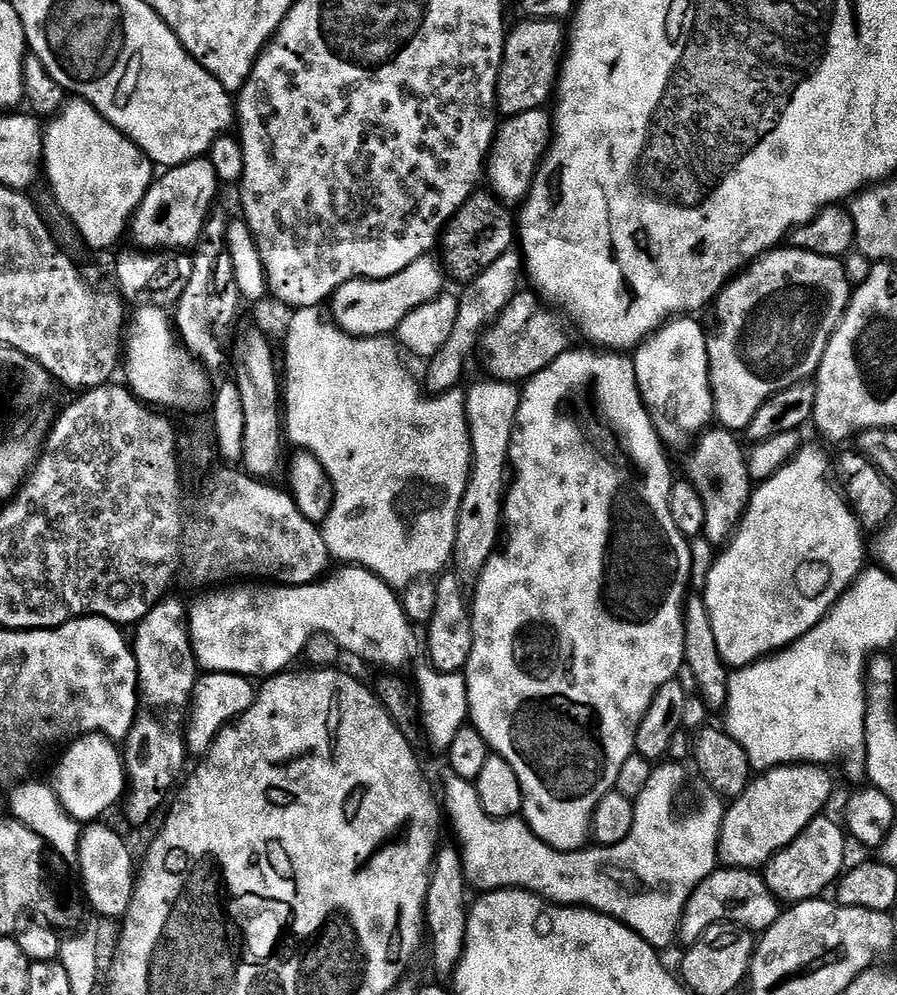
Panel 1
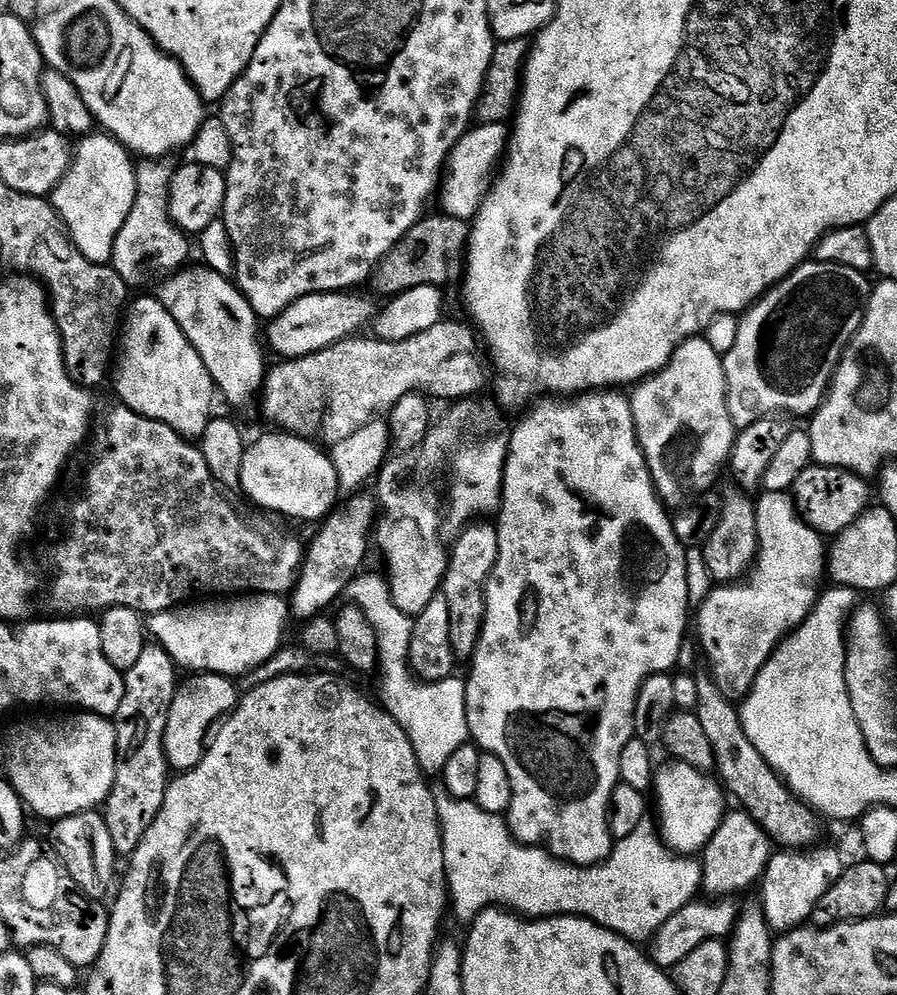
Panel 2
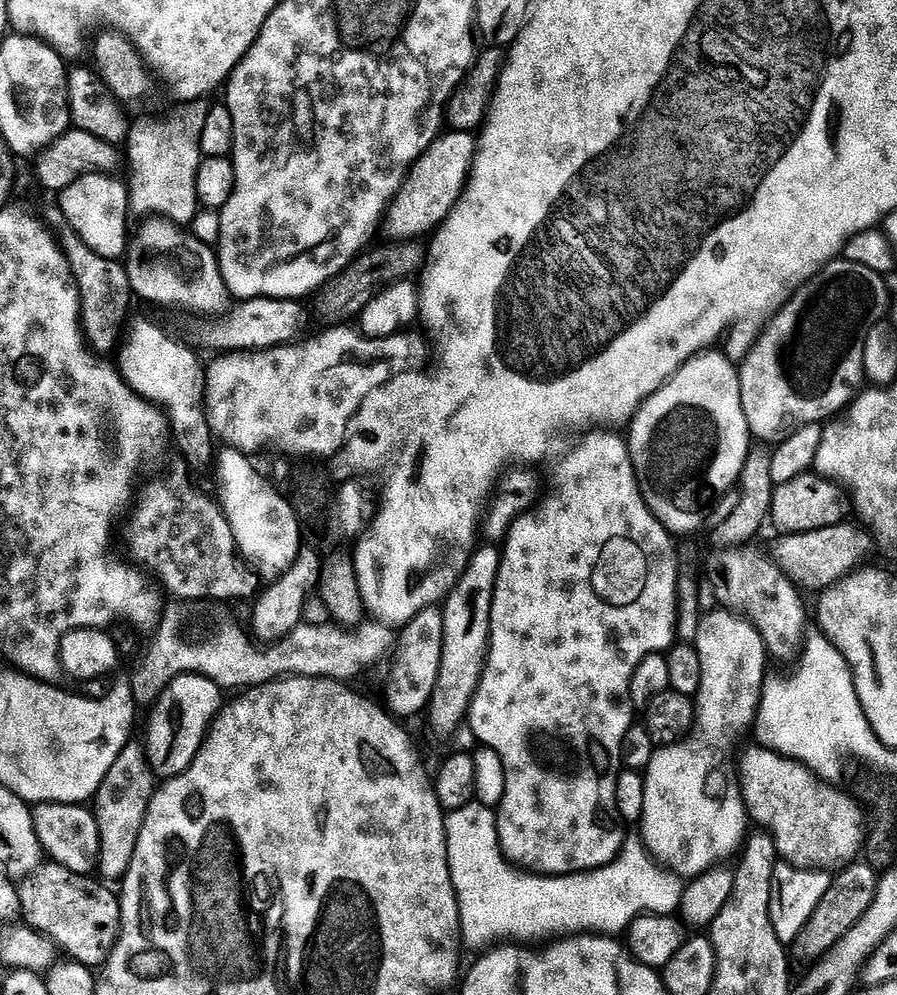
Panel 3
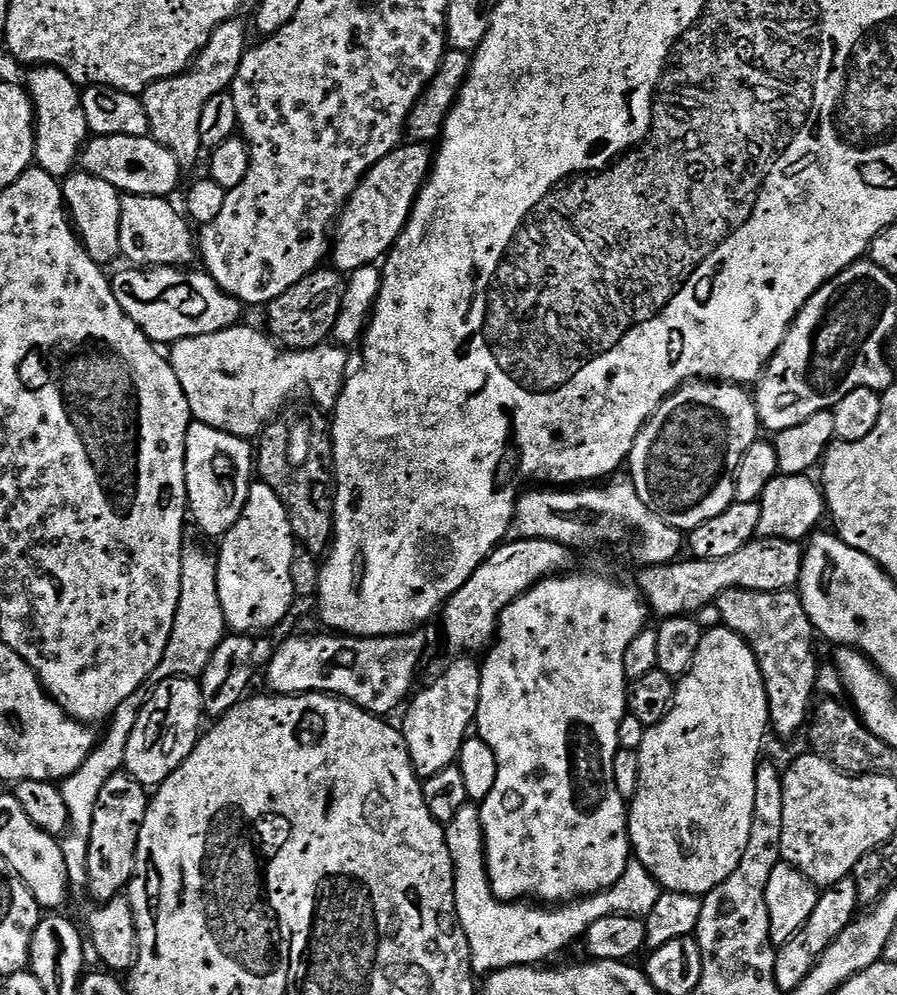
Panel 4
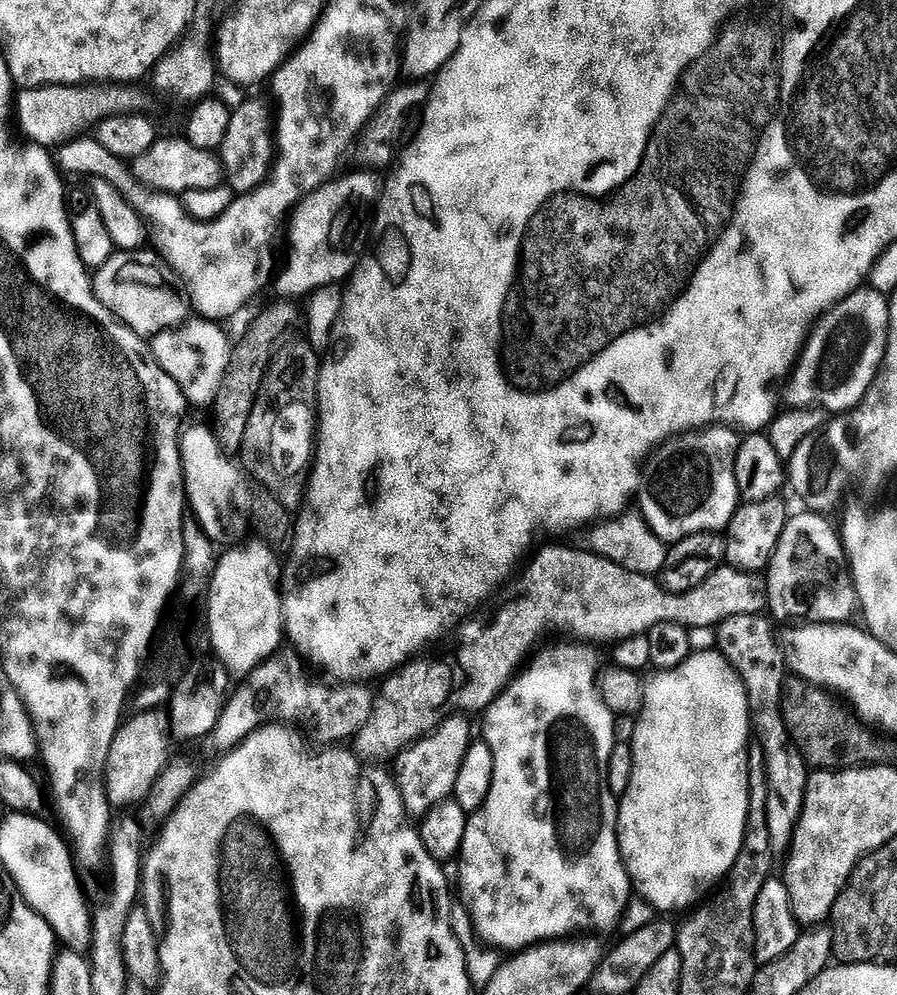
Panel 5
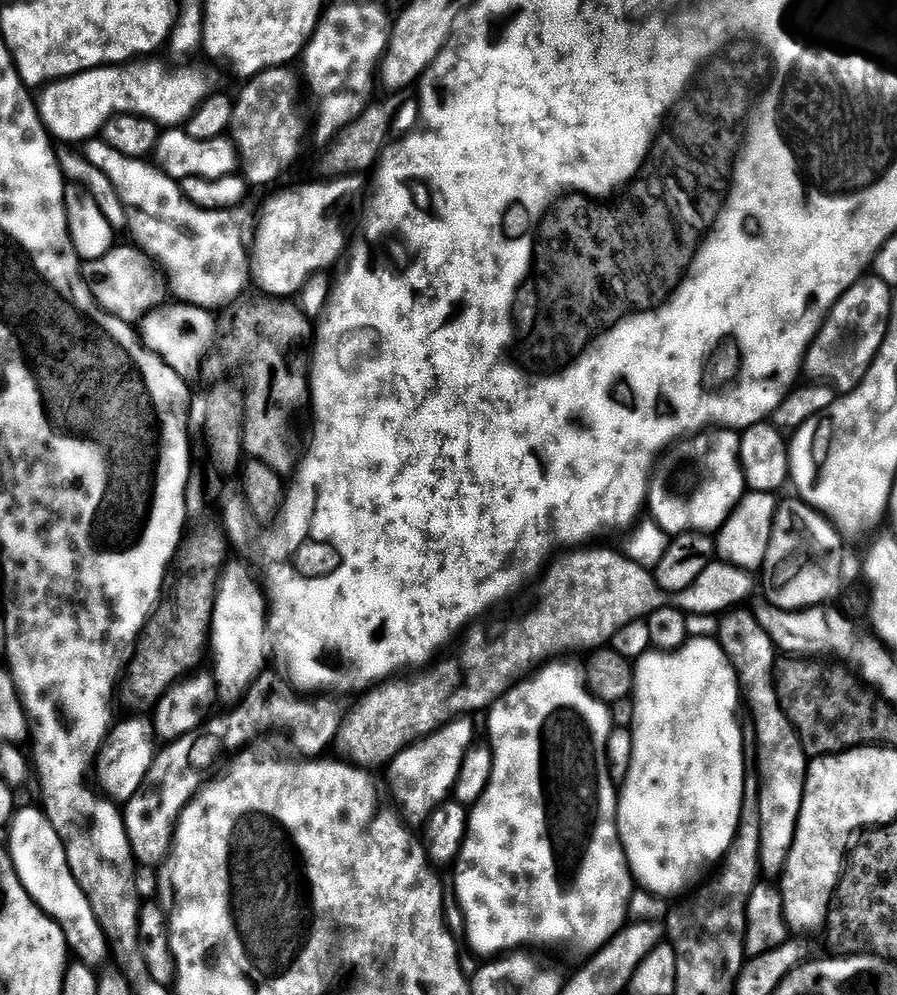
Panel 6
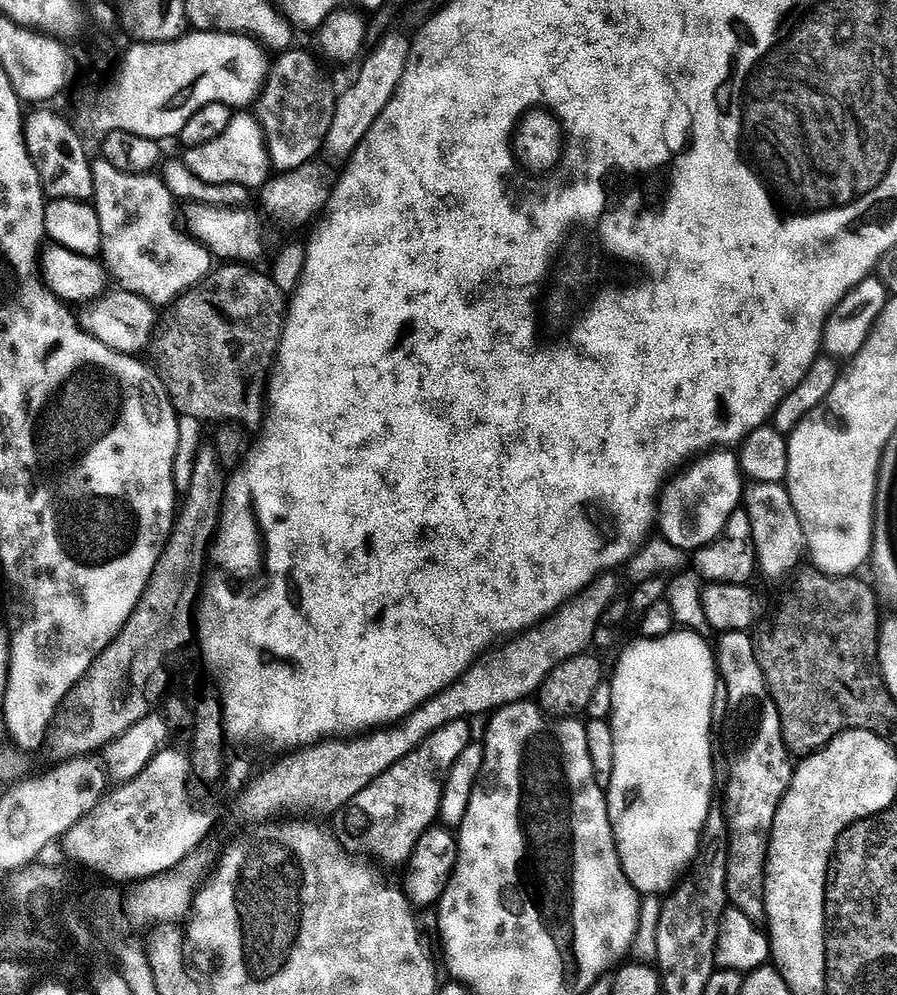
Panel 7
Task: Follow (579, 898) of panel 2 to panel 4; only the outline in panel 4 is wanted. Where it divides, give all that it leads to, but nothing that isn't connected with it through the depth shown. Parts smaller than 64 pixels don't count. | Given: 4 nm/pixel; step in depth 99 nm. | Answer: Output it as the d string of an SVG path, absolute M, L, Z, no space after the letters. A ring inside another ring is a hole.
M465 803L464 807L458 810L458 814L454 814L454 818L446 826L446 839L448 842L448 852L452 855L452 865L456 871L456 909L458 910L458 918L462 930L468 939L468 954L470 957L470 968L477 977L484 978L494 972L503 972L506 968L522 968L525 966L540 966L543 960L548 960L551 956L556 956L563 950L567 944L572 944L576 939L583 937L589 927L584 925L584 920L588 920L588 916L592 916L592 912L584 912L584 908L578 908L574 902L569 903L567 906L540 906L544 908L532 908L536 906L527 906L522 902L503 902L496 899L492 892L492 887L488 882L488 869L486 867L486 853L484 850L484 831L480 825L480 809L475 803Z

